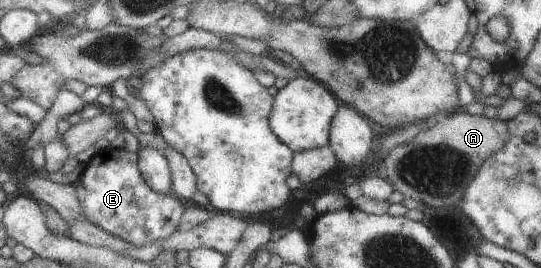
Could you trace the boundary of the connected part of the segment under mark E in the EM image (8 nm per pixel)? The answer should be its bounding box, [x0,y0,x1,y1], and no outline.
[72,147,186,248]

